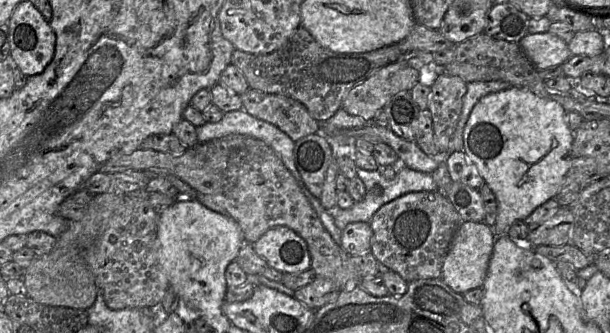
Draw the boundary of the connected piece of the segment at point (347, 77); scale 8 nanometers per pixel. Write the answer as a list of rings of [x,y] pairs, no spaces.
[[[299,26],[281,48],[270,54],[251,54],[234,49],[231,64],[242,72],[250,89],[296,100],[305,106],[312,118],[322,124],[341,108],[346,94],[354,86],[364,82],[380,68],[396,62],[403,54],[398,44],[362,54],[335,53],[321,46],[304,27]]]

